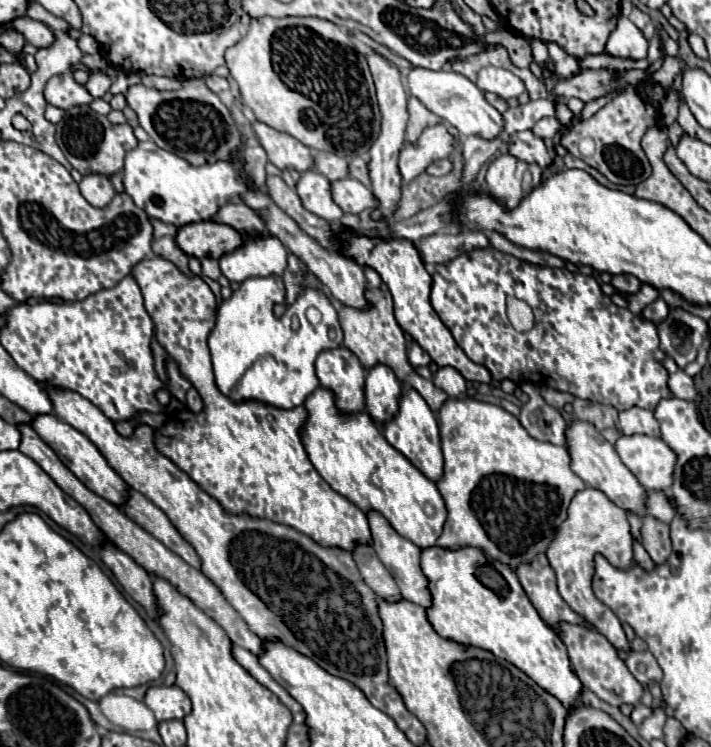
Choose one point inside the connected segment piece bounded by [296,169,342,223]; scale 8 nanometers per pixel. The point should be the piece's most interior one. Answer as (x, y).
(314, 190)

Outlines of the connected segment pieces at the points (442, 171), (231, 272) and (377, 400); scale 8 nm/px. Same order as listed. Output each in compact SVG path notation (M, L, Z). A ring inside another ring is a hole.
M440 159L440 161L436 161L434 165L430 165L430 169L426 169L426 173L436 175L436 177L446 175L446 173L450 173L450 171L452 171L452 161L450 161L450 159Z
M270 233L250 235L242 247L226 253L220 259L220 269L228 281L242 283L248 277L282 275L286 269L288 251Z
M374 365L366 375L366 411L376 423L386 423L398 411L402 385L388 365Z

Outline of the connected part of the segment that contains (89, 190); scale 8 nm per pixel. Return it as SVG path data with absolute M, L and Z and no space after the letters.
M88 173L80 181L80 193L86 197L86 201L94 207L106 207L110 199L116 195L110 177L102 173Z

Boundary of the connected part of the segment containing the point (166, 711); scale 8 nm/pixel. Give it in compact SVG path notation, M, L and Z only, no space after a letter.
M176 685L150 687L144 695L144 703L158 721L182 719L186 713L190 713L190 697Z

